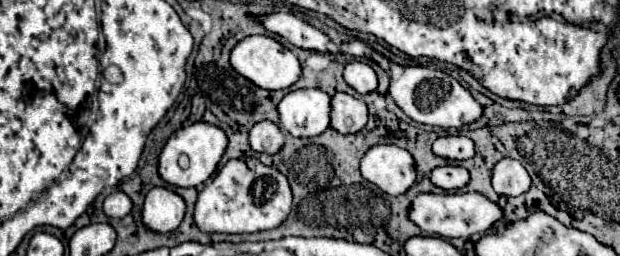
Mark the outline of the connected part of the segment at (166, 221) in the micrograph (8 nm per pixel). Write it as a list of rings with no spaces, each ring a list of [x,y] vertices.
[[[152,188],[146,194],[142,208],[142,222],[152,232],[174,232],[186,212],[184,200],[168,188]]]

